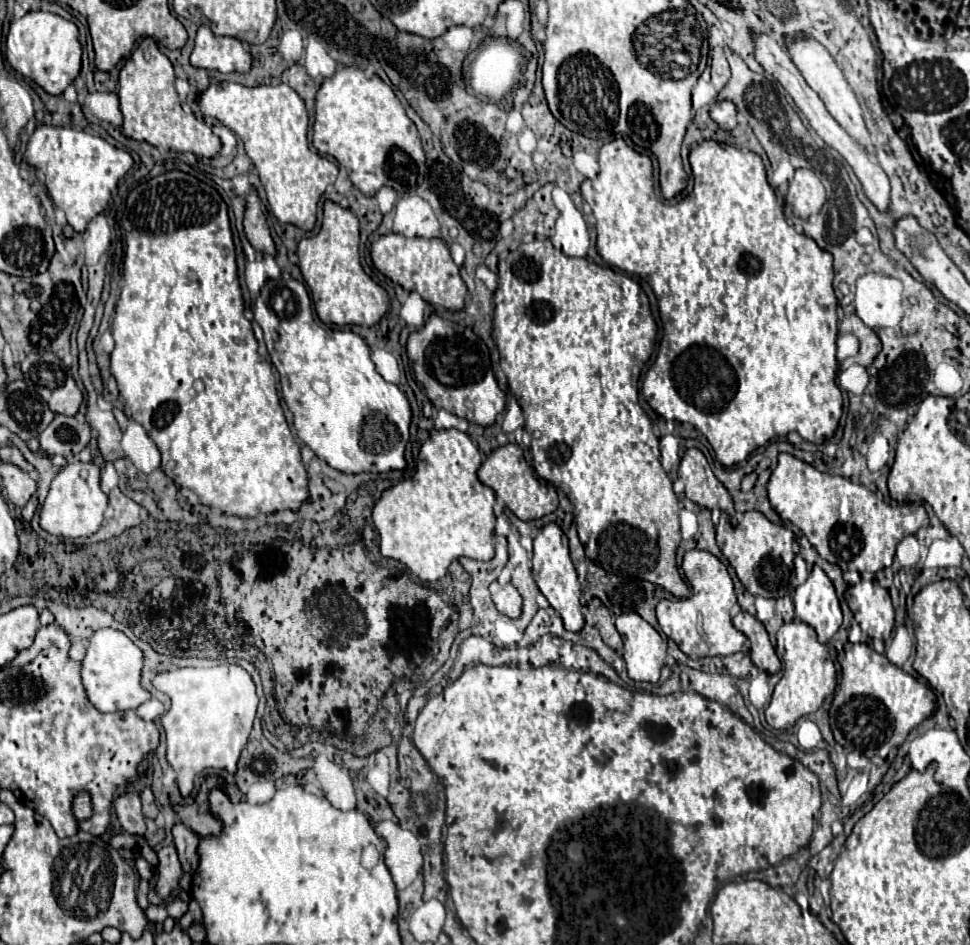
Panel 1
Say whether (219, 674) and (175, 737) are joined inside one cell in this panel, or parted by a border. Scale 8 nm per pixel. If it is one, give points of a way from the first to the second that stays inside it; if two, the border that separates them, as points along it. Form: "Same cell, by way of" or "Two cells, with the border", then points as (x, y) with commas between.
Same cell, by way of (193, 708)

